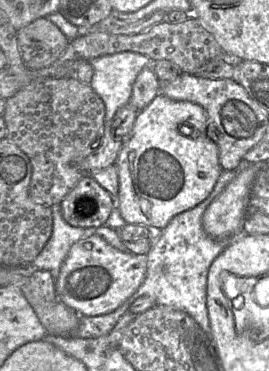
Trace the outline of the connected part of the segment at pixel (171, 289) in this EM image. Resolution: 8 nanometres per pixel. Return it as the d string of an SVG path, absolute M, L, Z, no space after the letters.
M242 159L234 170L227 170L225 174L220 174L211 193L208 197L194 208L184 211L174 216L170 222L161 230L152 232L151 248L146 254L147 256L147 273L145 279L139 289L132 296L133 301L138 297L147 295L152 297L156 305L166 305L186 312L190 315L202 328L204 332L210 334L210 324L206 306L207 298L207 275L209 267L216 257L230 244L237 239L228 237L223 239L214 239L210 237L204 230L202 225L202 216L208 205L224 190L228 183L243 169L248 167L250 162Z

